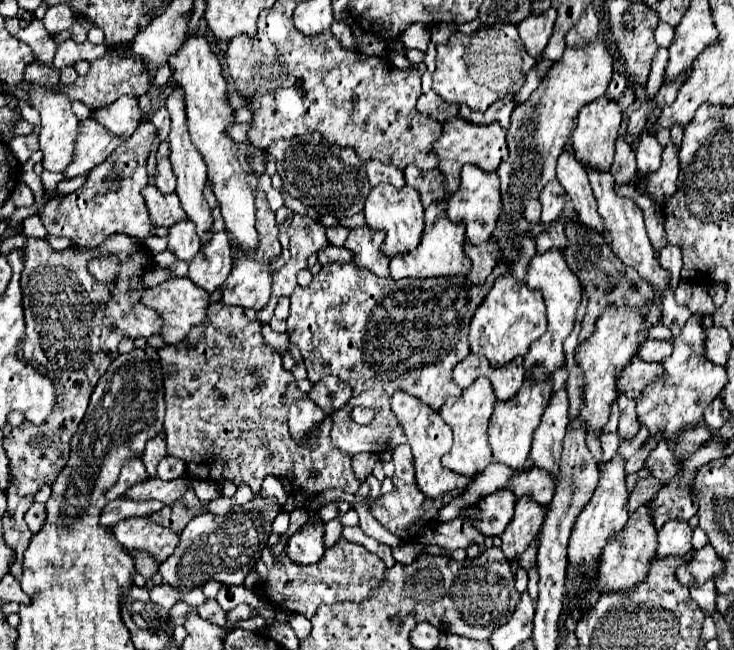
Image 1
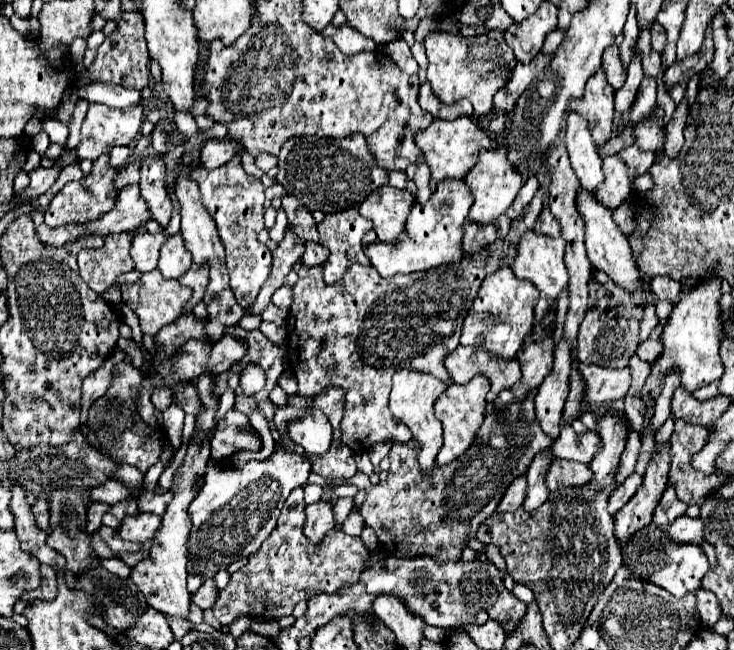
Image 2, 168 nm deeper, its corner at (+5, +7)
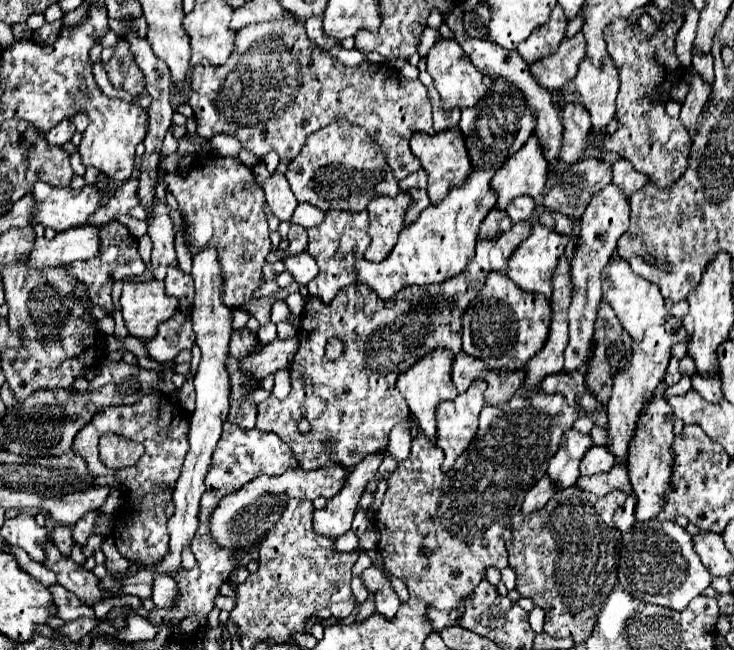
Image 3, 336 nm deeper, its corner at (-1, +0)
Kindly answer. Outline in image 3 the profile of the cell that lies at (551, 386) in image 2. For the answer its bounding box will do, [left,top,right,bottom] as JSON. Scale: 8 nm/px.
[564,184,630,372]

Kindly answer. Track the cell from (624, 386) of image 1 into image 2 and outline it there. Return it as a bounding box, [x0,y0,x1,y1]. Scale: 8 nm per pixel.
[580,365,632,403]

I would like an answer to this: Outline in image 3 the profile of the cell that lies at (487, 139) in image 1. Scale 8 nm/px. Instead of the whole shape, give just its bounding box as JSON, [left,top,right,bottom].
[410,128,472,204]

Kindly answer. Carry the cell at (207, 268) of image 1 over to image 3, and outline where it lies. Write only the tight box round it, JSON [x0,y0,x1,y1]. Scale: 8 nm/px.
[144,300,194,362]

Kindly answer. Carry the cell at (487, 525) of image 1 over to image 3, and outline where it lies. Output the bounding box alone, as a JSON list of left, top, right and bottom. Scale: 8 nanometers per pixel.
[522,476,556,512]

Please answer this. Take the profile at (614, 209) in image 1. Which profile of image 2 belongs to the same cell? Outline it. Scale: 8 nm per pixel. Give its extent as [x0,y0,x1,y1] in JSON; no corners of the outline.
[566,113,604,191]

